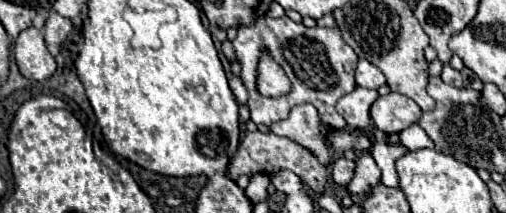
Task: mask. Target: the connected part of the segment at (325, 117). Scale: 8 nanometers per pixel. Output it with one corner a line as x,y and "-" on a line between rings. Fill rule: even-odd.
261,16
249,26
239,26
239,34
233,40
233,48
237,60
241,62
241,78
249,90
249,110
251,120
255,124
271,124
277,120
287,118
289,110
297,104
309,102
319,110
319,116
325,124
333,126
335,130
345,130
347,122
341,114
337,114
335,104
341,96
349,94
355,88
355,66
357,54
351,46
347,46
341,38
339,28
305,28
303,24
293,22
291,18
269,18
-
269,52
273,60
285,70
287,78
291,80
291,90
279,98
263,96
257,90
257,64
261,56

